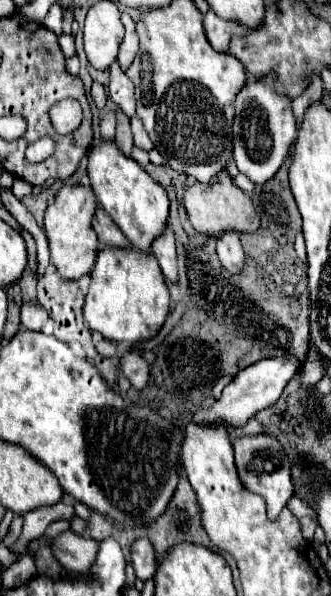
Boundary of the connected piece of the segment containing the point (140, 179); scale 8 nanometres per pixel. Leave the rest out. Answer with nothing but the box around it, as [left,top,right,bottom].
[87,140,169,252]

